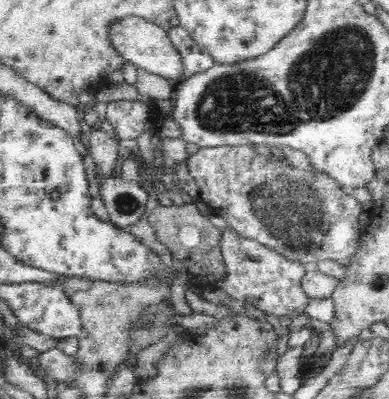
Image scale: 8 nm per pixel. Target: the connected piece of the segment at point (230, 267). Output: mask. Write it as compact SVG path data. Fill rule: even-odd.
M230 228L221 229L218 243L220 257L225 262L225 275L218 282L212 282L212 286L221 288L234 301L250 304L279 319L282 316L296 318L306 312L310 298L301 285L302 277L308 270L304 264L288 260L275 250L244 238Z

